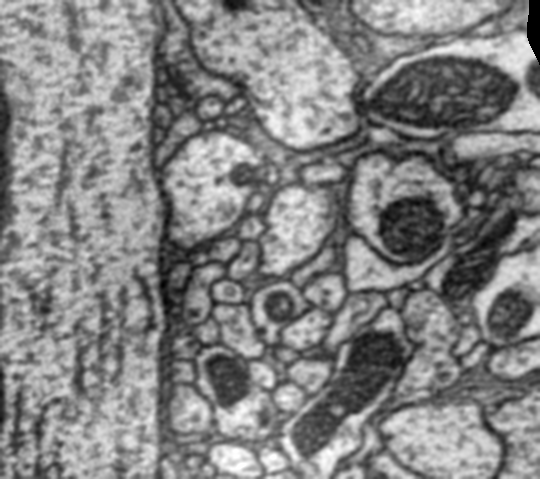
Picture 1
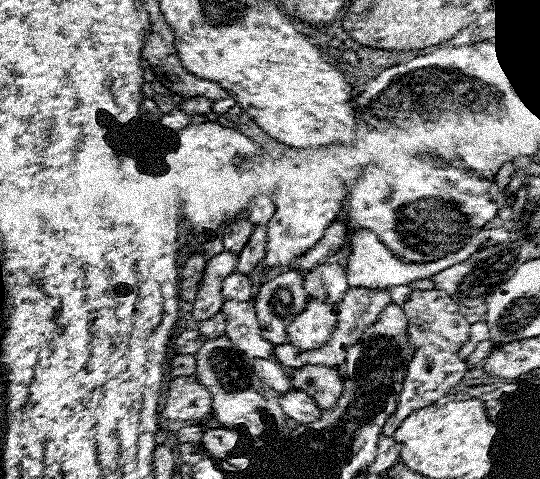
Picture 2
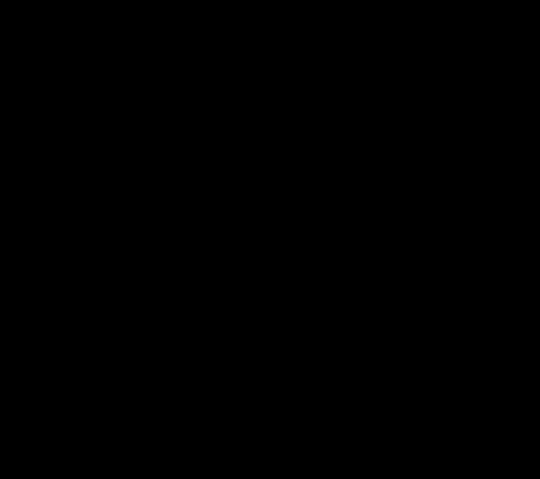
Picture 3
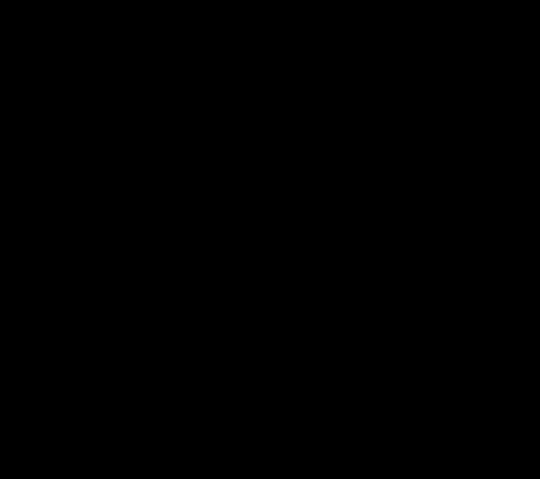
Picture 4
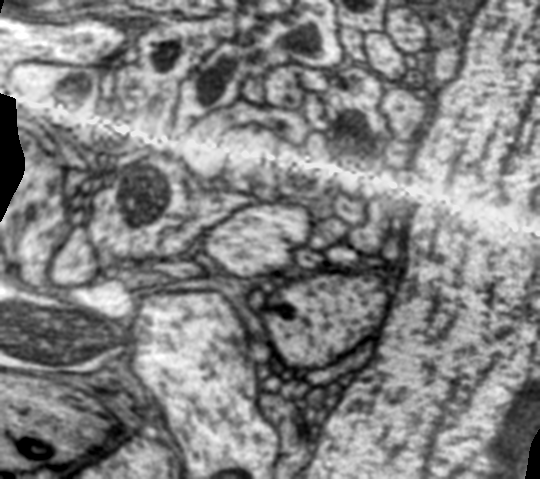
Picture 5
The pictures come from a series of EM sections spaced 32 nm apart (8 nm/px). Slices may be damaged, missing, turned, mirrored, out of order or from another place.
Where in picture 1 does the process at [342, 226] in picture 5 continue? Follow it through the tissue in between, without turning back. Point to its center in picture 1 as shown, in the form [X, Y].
[245, 263]

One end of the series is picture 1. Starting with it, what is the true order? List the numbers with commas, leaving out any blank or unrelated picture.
1, 2, 5

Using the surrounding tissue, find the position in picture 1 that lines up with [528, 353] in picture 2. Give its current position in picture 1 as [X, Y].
[524, 355]

